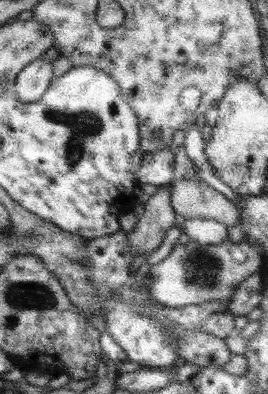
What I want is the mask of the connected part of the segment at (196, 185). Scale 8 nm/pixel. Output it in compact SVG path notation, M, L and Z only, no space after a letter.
M196 169L196 174L191 178L184 178L181 180L174 180L171 188L171 202L174 211L178 214L180 220L190 219L193 220L195 217L204 219L215 219L225 226L231 225L236 226L241 223L241 213L239 209L234 205L232 200L229 200L217 190L214 190L211 186L208 186L206 182L198 173L200 169Z

